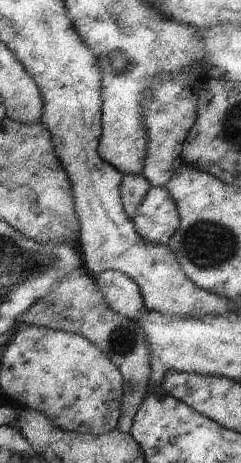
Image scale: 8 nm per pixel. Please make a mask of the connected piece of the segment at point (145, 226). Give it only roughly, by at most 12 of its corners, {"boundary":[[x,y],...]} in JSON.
{"boundary":[[150,187],[131,218],[145,243],[166,245],[179,226],[168,191]]}

